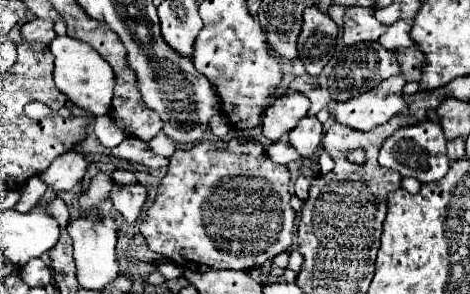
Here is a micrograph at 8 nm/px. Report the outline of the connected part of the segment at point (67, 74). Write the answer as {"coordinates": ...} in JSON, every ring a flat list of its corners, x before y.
{"coordinates":[[56,37,50,45,54,53,54,83,56,87,80,109,92,113,94,117,110,113,112,89,114,89,114,73,110,71,108,63,94,51,88,43,80,43,72,37]]}

